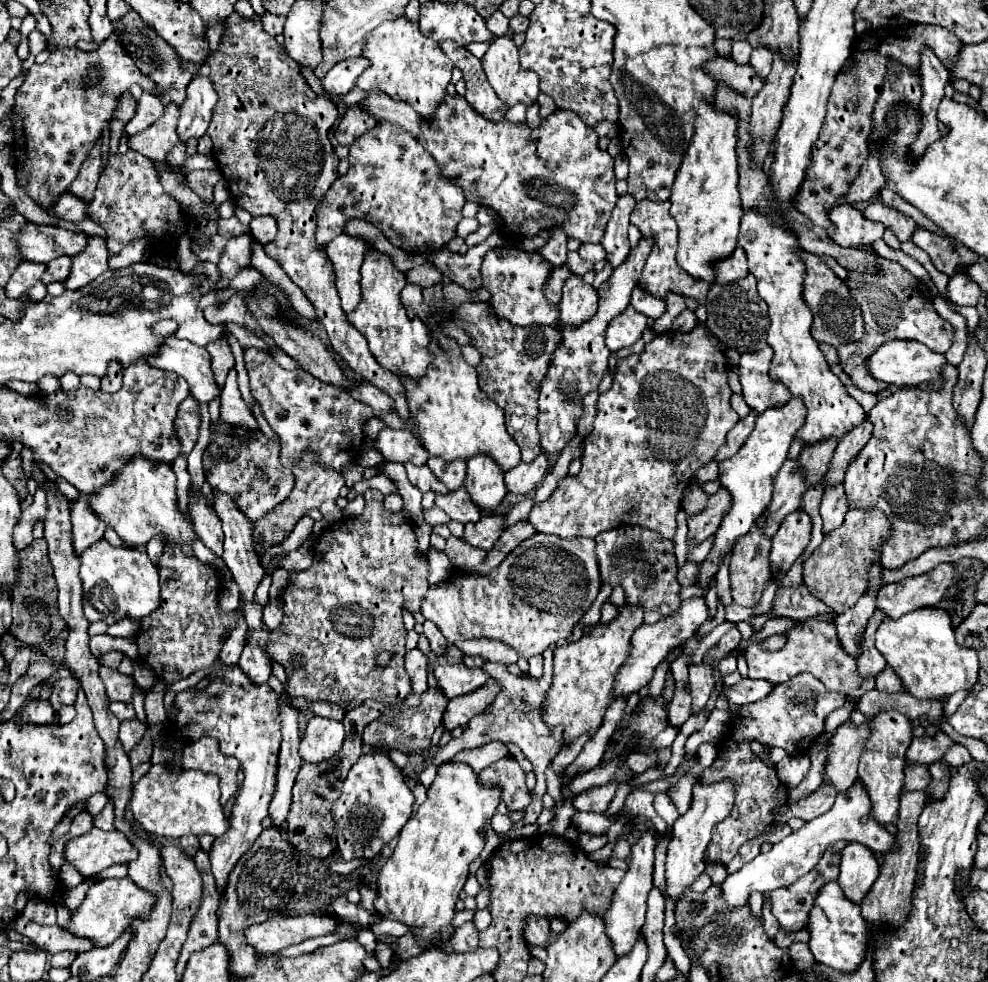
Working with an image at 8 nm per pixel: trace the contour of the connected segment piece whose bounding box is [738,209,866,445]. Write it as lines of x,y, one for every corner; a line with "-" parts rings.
746,209
740,225
738,245
746,251
748,269
758,279
758,293
768,303
768,345
774,349
770,365
772,379
782,381
792,395
802,397
808,411
806,423
796,433
796,437
806,445
828,437
842,439
844,433
866,419
866,411
848,395
842,381
830,371
826,355
820,351
818,341
810,333
814,319
802,297
806,265
800,259
804,249
800,247
798,235
786,223
776,225
772,213

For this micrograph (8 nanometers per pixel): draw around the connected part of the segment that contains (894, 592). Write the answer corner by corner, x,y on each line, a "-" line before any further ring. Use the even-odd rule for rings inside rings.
928,575
910,577
882,587
878,593
878,609
882,609
886,617
896,619
914,609
938,605
944,591
946,583
934,583

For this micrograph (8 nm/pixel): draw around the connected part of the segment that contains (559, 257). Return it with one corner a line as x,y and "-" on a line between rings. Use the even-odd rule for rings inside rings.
554,229
550,241
538,251
544,253
544,257
558,267
558,265
562,265
566,261
566,251
568,251
566,249
566,241
568,241
568,235
564,235
564,229
560,229
560,231

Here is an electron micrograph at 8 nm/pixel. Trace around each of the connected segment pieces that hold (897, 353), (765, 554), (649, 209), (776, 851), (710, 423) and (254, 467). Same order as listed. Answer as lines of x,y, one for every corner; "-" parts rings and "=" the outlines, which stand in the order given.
890,339
882,343
876,349
876,353
864,359
866,369
874,379
894,383
898,387
926,387
926,385
940,387
940,369
944,363
946,363
944,355
930,351
928,347
924,347
924,343
914,339
=
752,529
734,543
730,561
731,596
734,603
742,607
758,605
762,589
768,585
768,581
772,581
770,545
772,537
764,535
762,529
=
650,199
638,201
634,211
632,211
632,219
630,219
632,225
636,225
640,229
642,237
652,237
654,239
652,251
650,251
650,255
646,259
646,265
644,265
644,271
642,271
642,277
640,277
640,285
650,295
660,297
660,299
664,299
668,293
680,293
684,297
694,299
696,303
702,303
706,299
706,293
712,287
712,283
694,279
692,275
684,273
684,269
680,269
680,265
676,263
676,223
674,223
674,219
672,219
672,215
668,211
670,211
668,201
650,203
=
856,781
850,789
838,793
836,803
832,805
830,811
826,811
824,815
808,821
802,829
794,831
792,835
788,835
786,839
776,843
768,853
760,853
756,859
746,863
740,871
728,875
724,879
724,883
720,885
720,899
728,907
744,907
744,905
748,905
748,897
750,897
752,891
770,893
778,887
792,885
802,875
810,873
816,867
822,853
826,851
826,847
832,841
838,841
838,839
858,841
858,843
870,847
876,853
898,851
896,837
890,835
884,827
876,827
876,823
872,823
872,817
868,815
868,809
870,809
870,803
868,803
868,795
864,791
864,785
860,781
=
696,325
690,333
664,333
664,335
658,335
654,337
652,343
646,345
644,353
634,357
634,359
620,359
618,361
618,371
614,375
614,381
612,381
612,387
602,393
598,397
598,413
596,413
596,419
594,419
594,429
592,433
584,439
584,455
582,455
582,469
576,477
572,475
566,475
564,479
560,479
556,491
542,503
536,503
530,511
530,523
534,523
536,531
542,531
542,533
552,533
552,535
558,535
558,537
576,537
576,535
582,535
582,537
596,537
600,531
608,531
608,529
616,529
616,527
622,527
622,525
644,525
644,527
650,527
652,531
658,531
662,537
666,539
672,539
676,535
676,513
680,511
682,507
682,497
684,497
684,491
688,489
688,485
692,483
692,477
694,473
704,467
718,451
720,445
724,445
726,441
726,435
728,431
738,423
738,413
732,409
730,405
730,397
732,397
732,389
728,385
728,373
726,373
726,355
724,351
720,349
720,339
708,331
706,325
=
256,431
248,447
240,447
240,455
236,455
234,461
228,461
228,455
224,455
220,465
204,467
204,473
211,488
232,495
240,511
252,521
282,503
294,487
294,473
280,462
280,447
260,431

